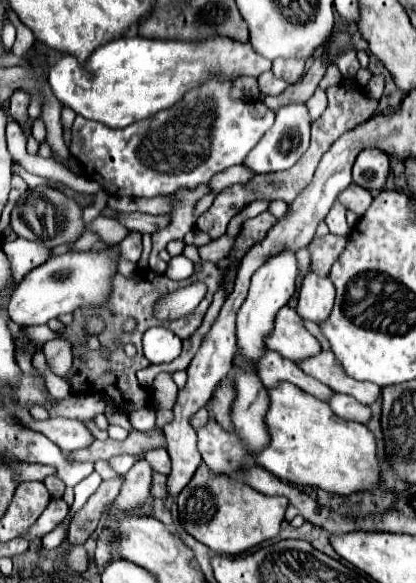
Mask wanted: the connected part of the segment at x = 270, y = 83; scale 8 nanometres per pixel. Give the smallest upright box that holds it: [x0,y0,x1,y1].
[259,72,289,96]

